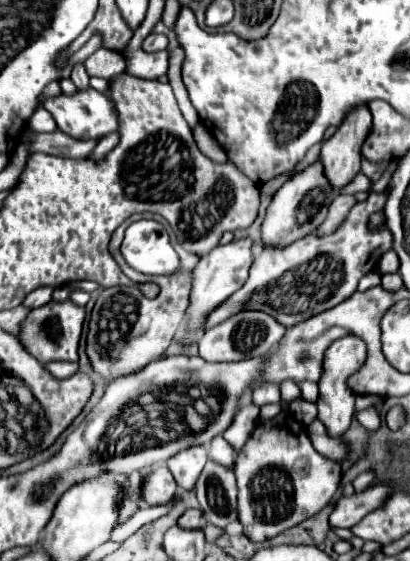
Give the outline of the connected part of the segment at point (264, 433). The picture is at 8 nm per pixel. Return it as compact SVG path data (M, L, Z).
M284 414L278 416L274 426L270 426L270 420L258 420L258 426L254 428L254 432L250 434L248 442L236 458L234 474L238 484L238 520L244 526L244 534L254 542L266 542L282 530L288 530L290 526L296 526L298 522L320 512L332 500L340 484L342 470L332 460L326 460L314 450L308 432L300 422Z

